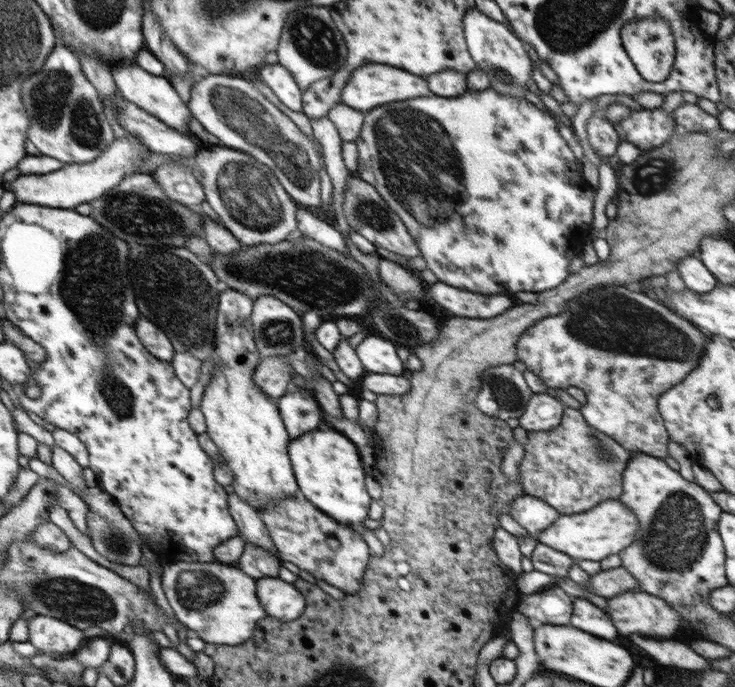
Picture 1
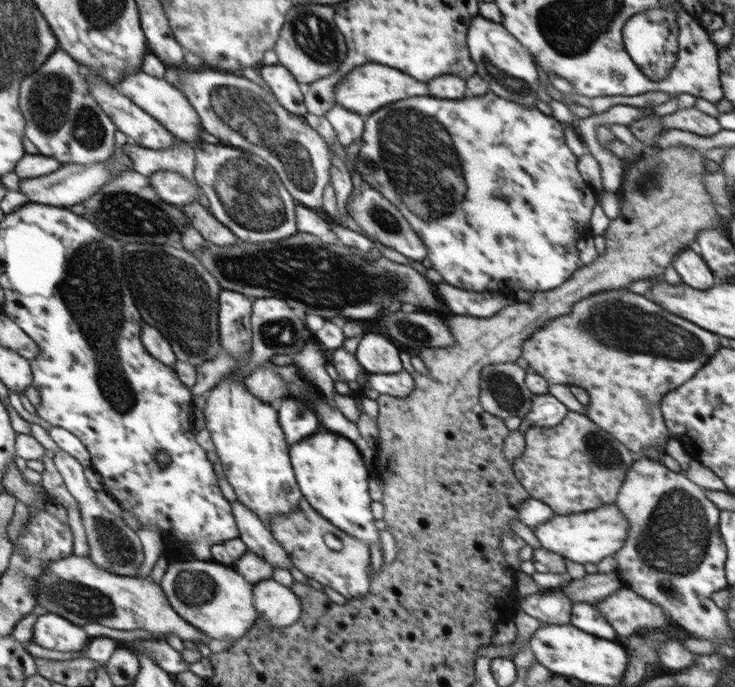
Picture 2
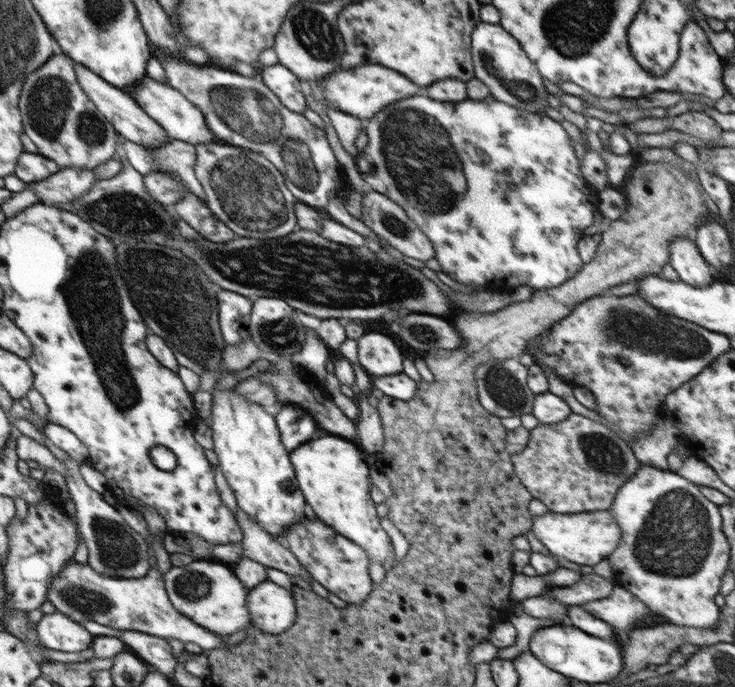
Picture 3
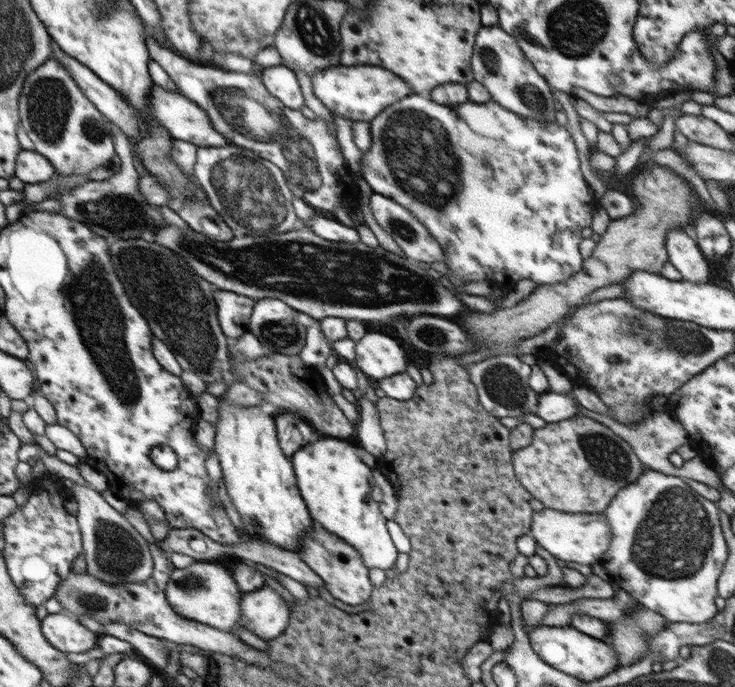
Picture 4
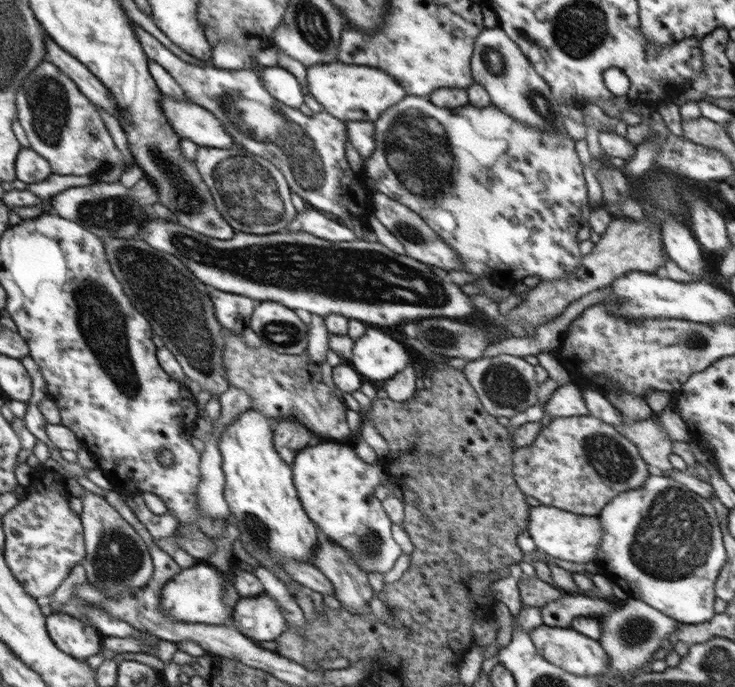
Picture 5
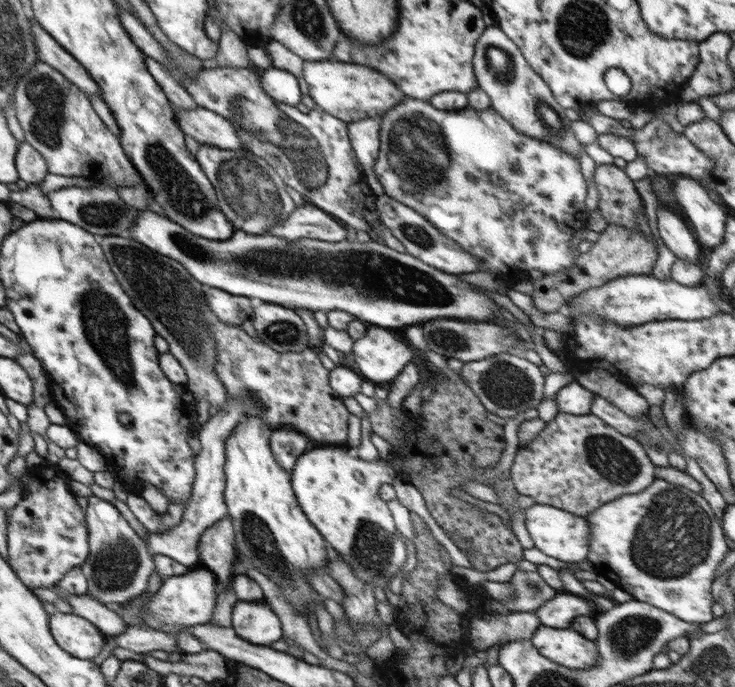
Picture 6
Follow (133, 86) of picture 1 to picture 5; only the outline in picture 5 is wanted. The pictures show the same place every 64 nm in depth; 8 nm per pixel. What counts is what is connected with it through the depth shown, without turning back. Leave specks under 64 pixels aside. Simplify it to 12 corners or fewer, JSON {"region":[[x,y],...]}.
{"region":[[163,94],[161,107],[181,139],[232,149],[209,110]]}

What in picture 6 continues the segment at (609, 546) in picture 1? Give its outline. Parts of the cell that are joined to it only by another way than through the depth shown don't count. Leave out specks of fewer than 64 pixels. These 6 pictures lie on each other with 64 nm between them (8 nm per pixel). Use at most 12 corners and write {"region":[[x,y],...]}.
{"region":[[554,506],[526,508],[534,547],[566,563],[588,560],[590,523]]}

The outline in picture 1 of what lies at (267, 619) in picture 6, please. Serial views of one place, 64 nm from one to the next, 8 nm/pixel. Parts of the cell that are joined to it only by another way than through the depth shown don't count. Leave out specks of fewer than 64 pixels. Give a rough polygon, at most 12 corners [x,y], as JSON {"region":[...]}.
{"region":[[280,577],[257,580],[267,617],[291,622],[305,596]]}

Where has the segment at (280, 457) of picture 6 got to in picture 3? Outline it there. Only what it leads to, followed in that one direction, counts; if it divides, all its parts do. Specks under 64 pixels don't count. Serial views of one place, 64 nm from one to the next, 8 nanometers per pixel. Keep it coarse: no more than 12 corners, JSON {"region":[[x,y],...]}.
{"region":[[284,404],[275,416],[289,453],[318,428],[307,412]]}

